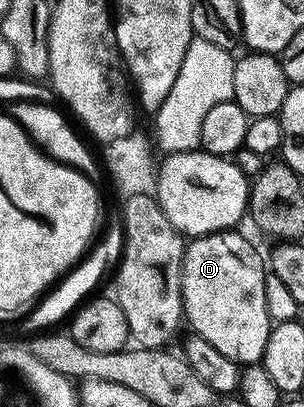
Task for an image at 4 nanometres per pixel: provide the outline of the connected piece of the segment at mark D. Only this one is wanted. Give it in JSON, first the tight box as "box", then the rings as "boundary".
{"box":[182,229,274,365],"boundary":[[[229,229],[226,231],[214,231],[210,235],[202,235],[193,238],[191,242],[184,248],[184,264],[182,265],[182,297],[184,298],[184,319],[192,326],[191,330],[195,334],[201,335],[206,341],[210,341],[210,345],[214,345],[214,349],[218,349],[218,353],[222,353],[222,357],[230,357],[230,361],[234,361],[237,365],[256,365],[263,360],[266,349],[266,341],[268,334],[272,332],[274,326],[272,319],[268,315],[266,309],[266,289],[264,288],[264,276],[266,274],[266,263],[260,260],[260,255],[256,252],[256,247],[244,235],[239,235],[239,230]]]}

